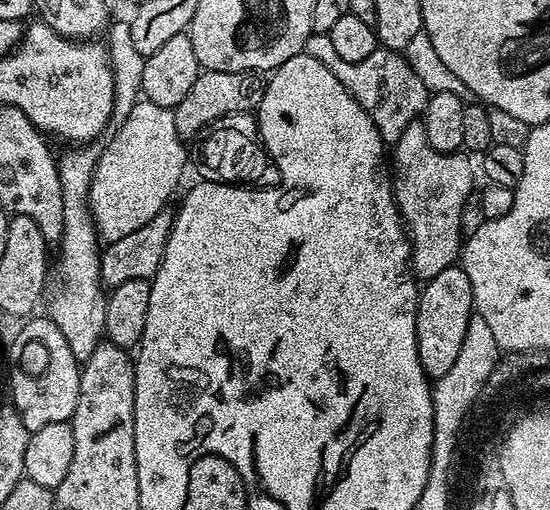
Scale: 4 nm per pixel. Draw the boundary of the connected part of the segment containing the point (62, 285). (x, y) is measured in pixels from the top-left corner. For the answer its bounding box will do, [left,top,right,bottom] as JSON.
[45,145,107,361]

